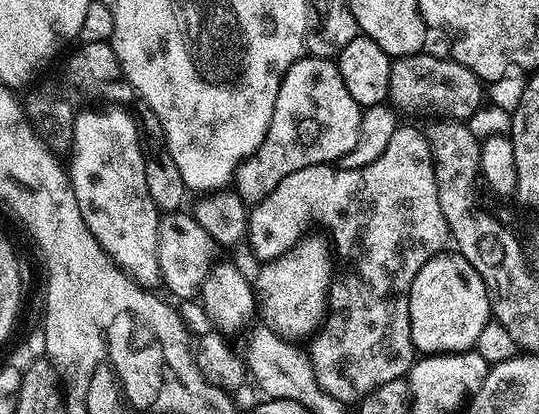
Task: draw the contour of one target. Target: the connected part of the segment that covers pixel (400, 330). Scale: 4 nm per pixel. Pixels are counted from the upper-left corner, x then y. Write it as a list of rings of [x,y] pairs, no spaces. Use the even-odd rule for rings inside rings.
[[[402,124],[388,140],[383,153],[365,167],[343,170],[330,163],[291,171],[291,175],[271,191],[271,195],[248,210],[248,215],[247,242],[250,251],[260,259],[272,259],[286,253],[294,242],[301,239],[309,221],[323,221],[333,232],[331,241],[336,256],[345,260],[342,265],[340,262],[339,272],[329,290],[328,313],[323,328],[307,345],[321,391],[333,398],[338,396],[337,389],[354,389],[358,395],[369,395],[391,380],[404,378],[415,360],[409,314],[411,283],[415,283],[415,275],[419,275],[423,263],[437,256],[451,241],[447,219],[443,219],[439,207],[428,136],[422,130],[420,133]]]

